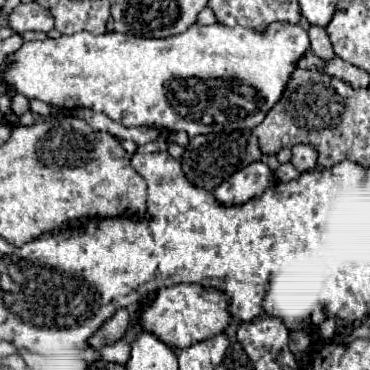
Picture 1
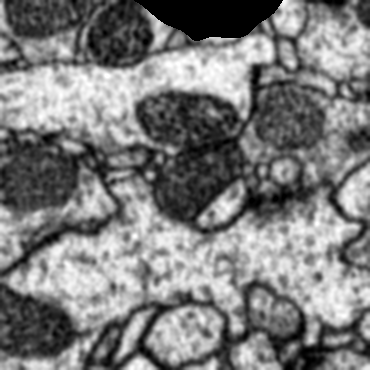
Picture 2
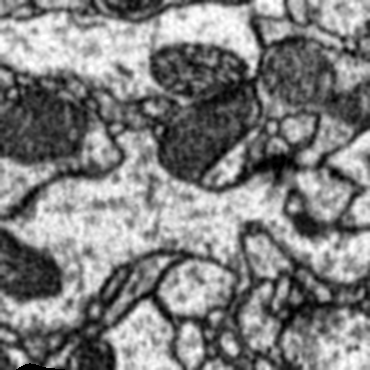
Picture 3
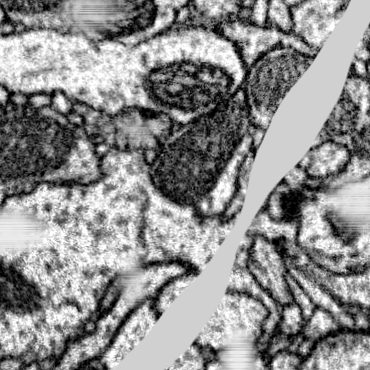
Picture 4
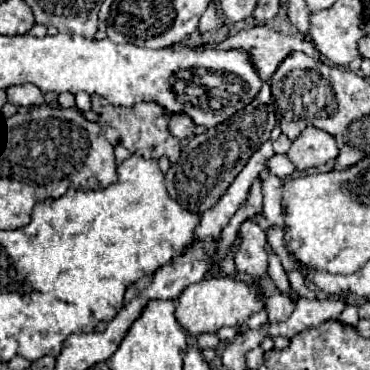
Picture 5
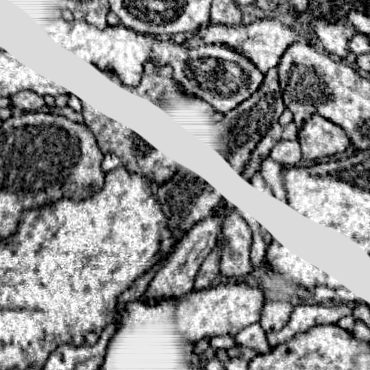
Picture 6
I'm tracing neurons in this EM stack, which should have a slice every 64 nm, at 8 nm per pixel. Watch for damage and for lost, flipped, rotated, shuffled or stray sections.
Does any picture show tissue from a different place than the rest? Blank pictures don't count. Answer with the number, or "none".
none

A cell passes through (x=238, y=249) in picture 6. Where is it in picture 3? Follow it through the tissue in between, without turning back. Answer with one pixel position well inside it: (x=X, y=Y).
(x=267, y=262)

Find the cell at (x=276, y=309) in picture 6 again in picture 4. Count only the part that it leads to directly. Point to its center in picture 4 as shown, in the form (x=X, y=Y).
(x=293, y=321)

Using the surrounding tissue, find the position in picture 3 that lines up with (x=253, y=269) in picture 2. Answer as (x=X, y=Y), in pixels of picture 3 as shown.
(x=259, y=226)

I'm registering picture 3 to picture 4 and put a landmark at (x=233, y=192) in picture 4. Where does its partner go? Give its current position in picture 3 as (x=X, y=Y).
(x=235, y=173)

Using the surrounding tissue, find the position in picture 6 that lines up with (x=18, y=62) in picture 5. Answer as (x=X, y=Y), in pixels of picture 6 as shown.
(x=9, y=73)

